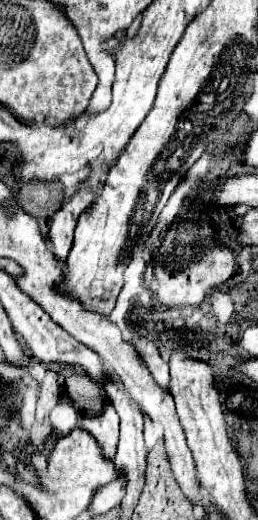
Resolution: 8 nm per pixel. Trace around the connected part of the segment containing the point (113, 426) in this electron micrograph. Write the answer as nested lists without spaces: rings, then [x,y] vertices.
[[[111,403],[105,405],[105,411],[101,417],[83,417],[79,421],[79,425],[81,425],[81,429],[85,429],[87,433],[91,433],[95,437],[105,459],[115,457],[117,441],[119,441],[119,417]]]

